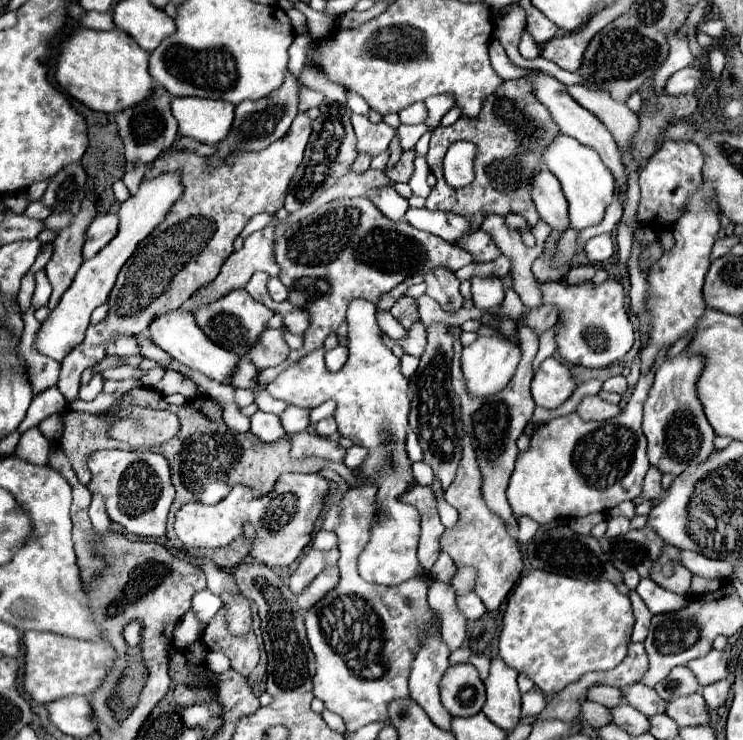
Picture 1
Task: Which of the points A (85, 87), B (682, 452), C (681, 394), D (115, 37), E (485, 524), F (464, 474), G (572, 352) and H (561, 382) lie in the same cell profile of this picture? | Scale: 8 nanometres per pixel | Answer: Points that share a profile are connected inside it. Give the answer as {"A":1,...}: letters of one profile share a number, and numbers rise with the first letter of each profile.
{"A":1,"B":2,"C":2,"D":1,"E":3,"F":3,"G":4,"H":5}

